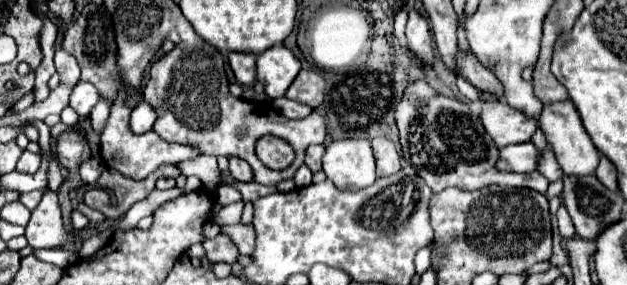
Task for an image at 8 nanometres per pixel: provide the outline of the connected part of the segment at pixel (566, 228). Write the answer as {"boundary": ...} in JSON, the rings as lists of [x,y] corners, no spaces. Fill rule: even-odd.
{"boundary":[[[560,207],[558,213],[556,213],[556,217],[558,217],[558,229],[560,229],[560,235],[562,235],[564,239],[574,237],[574,225],[572,225],[572,221],[570,221],[568,211],[566,211],[564,207]]]}

